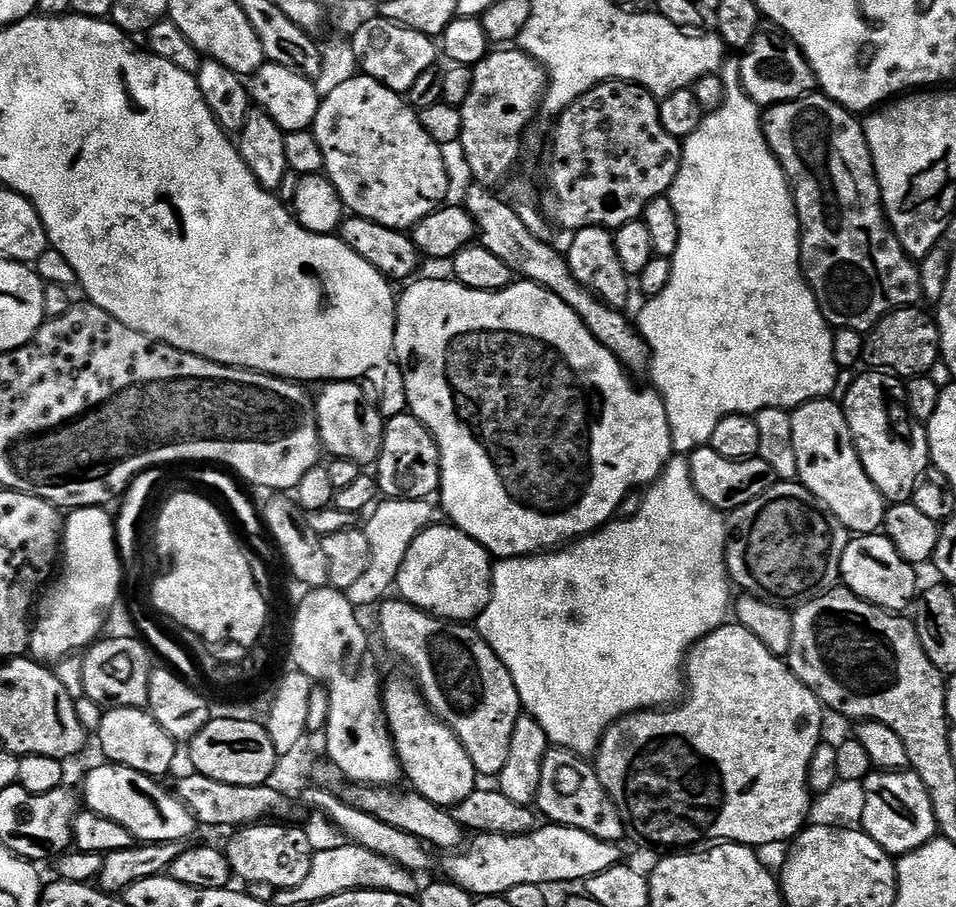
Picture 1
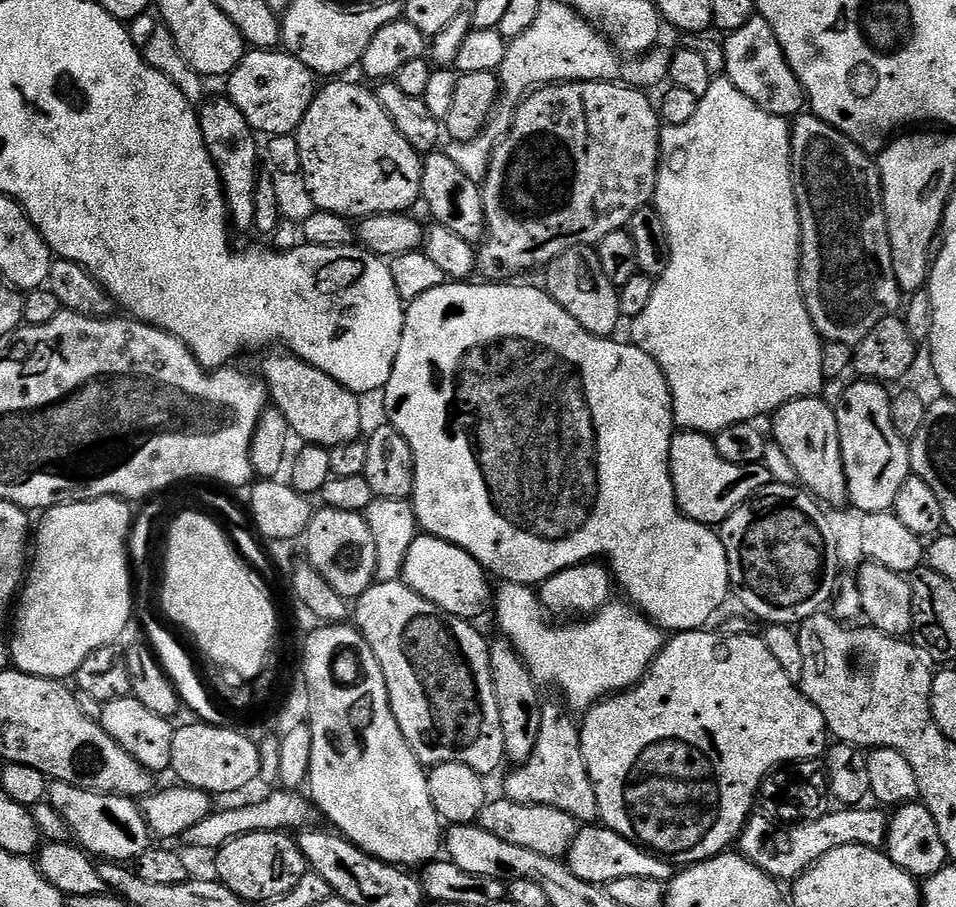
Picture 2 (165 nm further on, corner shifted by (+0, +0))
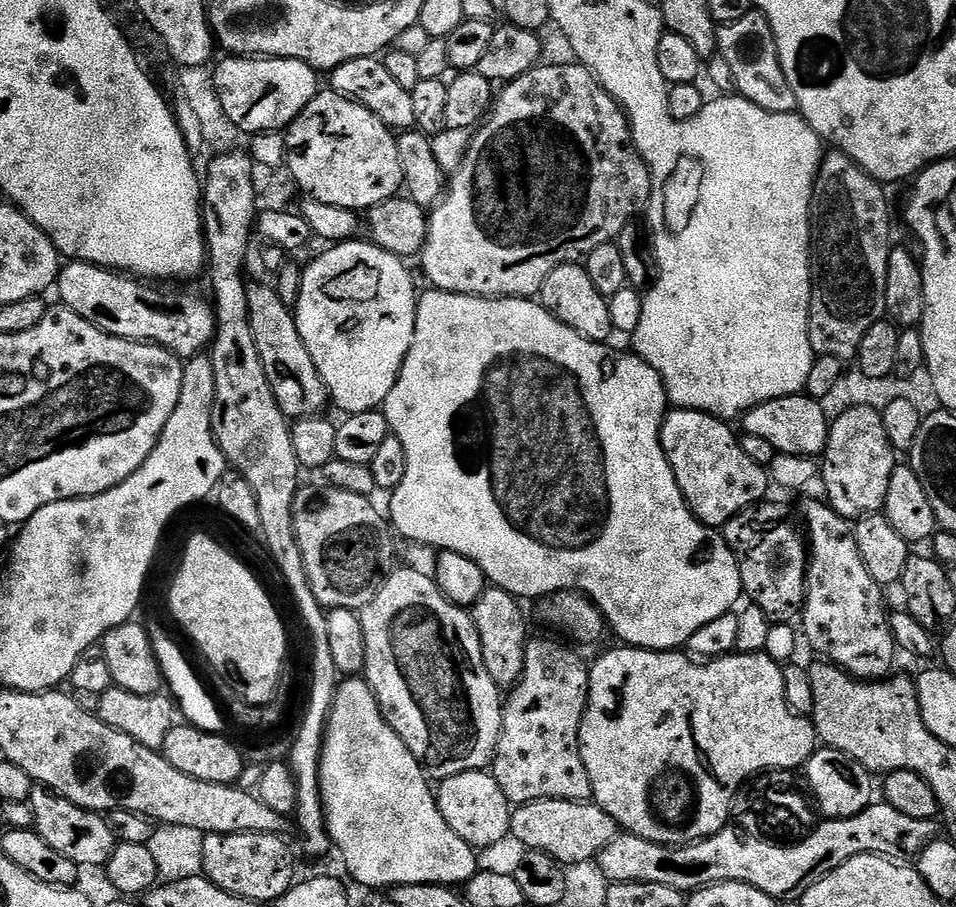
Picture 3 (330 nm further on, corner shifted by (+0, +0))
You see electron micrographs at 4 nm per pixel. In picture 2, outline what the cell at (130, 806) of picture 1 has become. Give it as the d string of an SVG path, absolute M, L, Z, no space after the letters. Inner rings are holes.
M49 780L46 803L50 806L54 806L54 810L58 810L58 814L62 814L62 818L68 823L68 831L74 837L75 843L83 848L89 857L97 858L96 856L101 856L99 859L104 862L132 862L135 861L136 857L148 851L150 845L153 843L154 837L152 833L148 831L146 818L140 813L140 805L131 796L116 796L113 792L93 792L90 788L81 788L77 783L71 784L65 780Z

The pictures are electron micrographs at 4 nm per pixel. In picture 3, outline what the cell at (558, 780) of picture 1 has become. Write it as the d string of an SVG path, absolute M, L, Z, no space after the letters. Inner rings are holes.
M529 639L526 646L526 662L522 670L522 678L516 683L515 688L507 693L506 703L503 705L504 725L500 728L500 741L490 765L492 776L498 782L498 786L502 786L502 794L506 794L509 804L519 806L529 804L535 800L569 800L570 802L582 804L592 800L590 774L586 774L586 766L582 762L582 754L580 753L580 723L588 705L588 670L589 665L586 660L584 664L583 658L574 649L567 648L566 645L559 644L556 640Z

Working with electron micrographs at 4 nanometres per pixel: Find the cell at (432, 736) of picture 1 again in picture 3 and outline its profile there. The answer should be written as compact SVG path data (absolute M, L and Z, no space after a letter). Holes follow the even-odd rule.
M491 771L463 772L439 781L435 789L436 805L446 818L446 826L458 834L471 848L483 850L509 839L512 830L513 805L509 804L502 786L493 778Z

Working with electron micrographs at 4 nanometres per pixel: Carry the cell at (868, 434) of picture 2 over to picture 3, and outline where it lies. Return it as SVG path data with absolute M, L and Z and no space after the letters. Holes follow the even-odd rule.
M854 406L831 421L828 446L822 453L822 484L826 502L839 516L855 522L862 516L874 516L884 511L890 474L898 466L898 453L886 438L886 426L880 417L881 409Z

